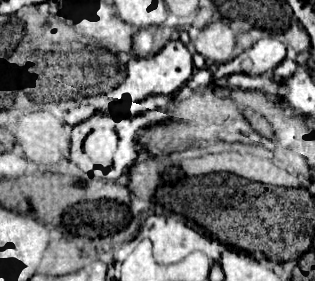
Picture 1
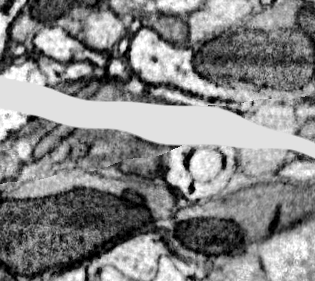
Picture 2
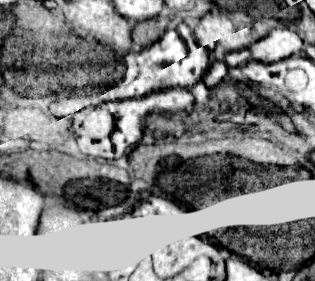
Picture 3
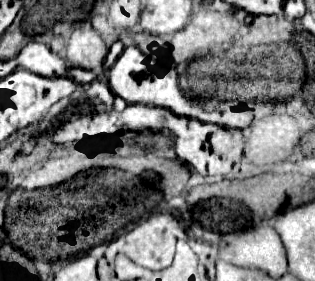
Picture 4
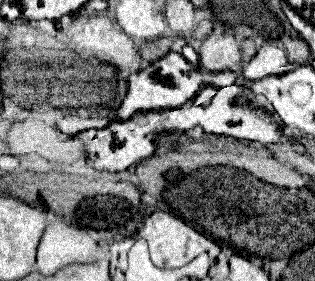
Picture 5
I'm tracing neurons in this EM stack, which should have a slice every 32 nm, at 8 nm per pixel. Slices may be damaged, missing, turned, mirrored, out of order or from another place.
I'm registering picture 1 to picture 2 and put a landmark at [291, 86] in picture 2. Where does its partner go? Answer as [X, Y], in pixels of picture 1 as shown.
[44, 101]

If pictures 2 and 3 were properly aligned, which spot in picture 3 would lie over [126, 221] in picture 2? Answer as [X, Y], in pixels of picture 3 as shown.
[178, 185]

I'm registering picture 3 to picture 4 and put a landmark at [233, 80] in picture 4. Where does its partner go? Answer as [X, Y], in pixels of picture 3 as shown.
[70, 71]

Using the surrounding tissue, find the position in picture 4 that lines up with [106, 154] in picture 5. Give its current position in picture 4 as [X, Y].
[218, 157]

